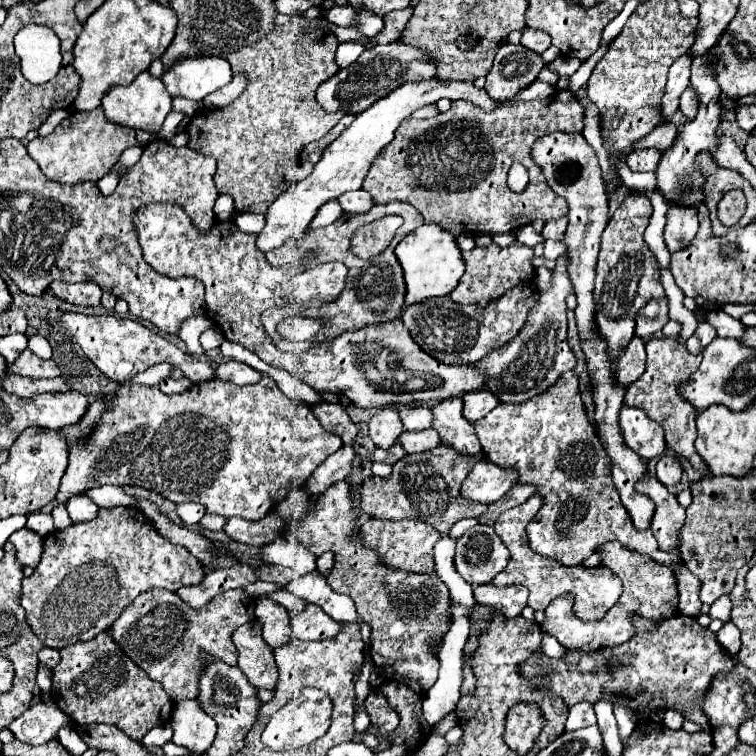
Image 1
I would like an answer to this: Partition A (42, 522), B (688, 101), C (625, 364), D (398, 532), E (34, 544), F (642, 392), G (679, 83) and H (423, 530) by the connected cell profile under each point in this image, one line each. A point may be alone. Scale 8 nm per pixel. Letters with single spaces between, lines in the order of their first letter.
A
B
C
D H
E
F
G

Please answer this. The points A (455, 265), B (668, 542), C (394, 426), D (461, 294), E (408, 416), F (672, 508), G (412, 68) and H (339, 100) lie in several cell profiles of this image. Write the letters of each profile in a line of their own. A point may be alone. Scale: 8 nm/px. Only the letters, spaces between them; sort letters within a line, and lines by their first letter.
A
B F
C
D
E
G H

